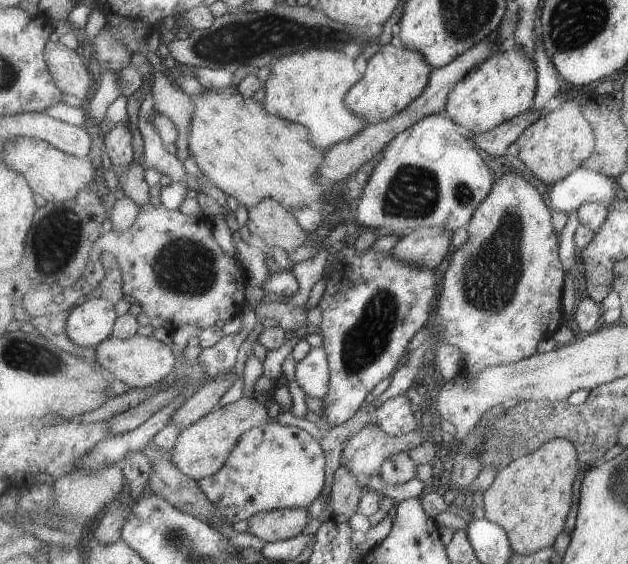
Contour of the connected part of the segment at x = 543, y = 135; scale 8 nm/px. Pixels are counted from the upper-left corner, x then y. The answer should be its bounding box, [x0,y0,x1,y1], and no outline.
[518,101,596,185]

